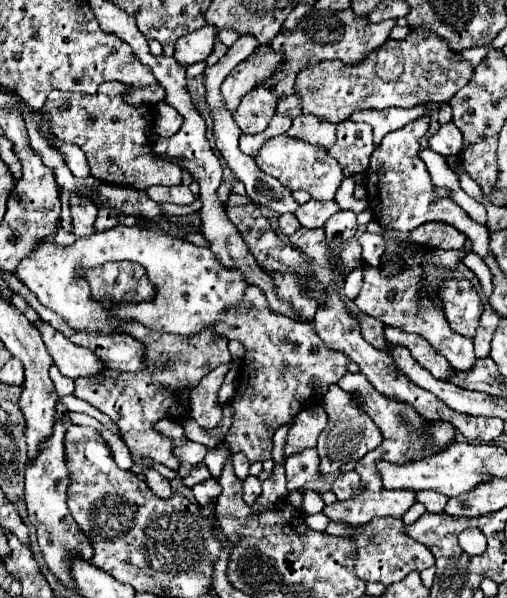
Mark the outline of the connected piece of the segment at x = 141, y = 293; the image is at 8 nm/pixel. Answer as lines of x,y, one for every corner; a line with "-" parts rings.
105,263
95,269
81,271
91,285
91,295
107,305
111,303
137,303
153,299
155,291
139,263

